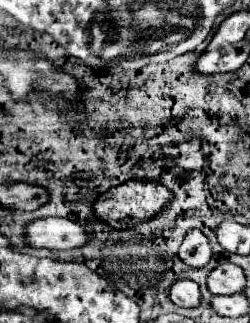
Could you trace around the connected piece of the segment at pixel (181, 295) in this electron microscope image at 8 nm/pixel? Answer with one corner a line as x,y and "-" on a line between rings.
178,279
170,285
168,299
178,307
198,307
200,305
200,289
190,279

